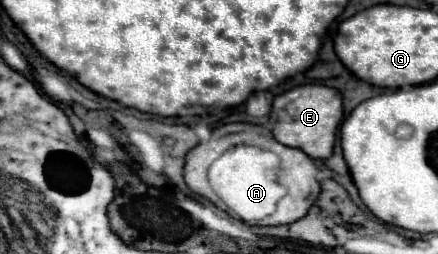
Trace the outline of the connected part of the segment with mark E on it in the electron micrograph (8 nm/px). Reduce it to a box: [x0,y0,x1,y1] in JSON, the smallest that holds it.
[270,85,344,159]

